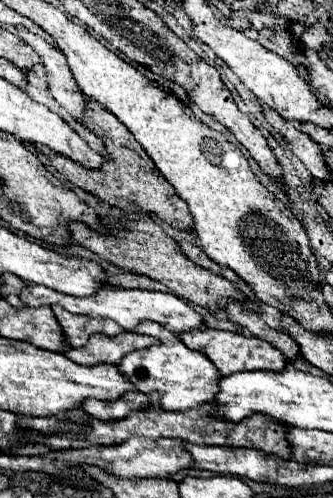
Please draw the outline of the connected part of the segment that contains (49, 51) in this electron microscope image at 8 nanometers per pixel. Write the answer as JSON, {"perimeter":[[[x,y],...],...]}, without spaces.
{"perimeter":[[[16,28],[16,34],[40,54],[42,64],[48,72],[50,92],[56,98],[56,102],[62,108],[66,108],[72,118],[82,122],[84,112],[86,112],[86,102],[84,102],[84,96],[82,96],[80,88],[76,86],[76,82],[72,78],[66,56],[58,48],[48,44],[44,38],[40,38],[40,36],[24,30],[24,28]]]}

